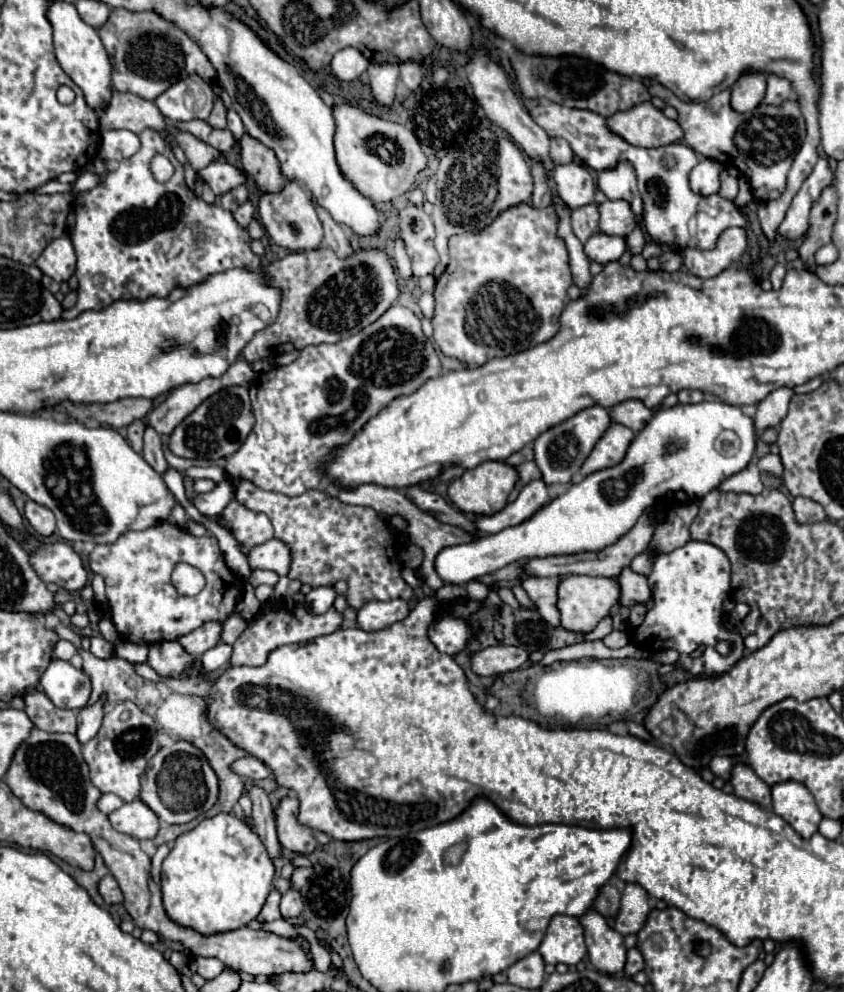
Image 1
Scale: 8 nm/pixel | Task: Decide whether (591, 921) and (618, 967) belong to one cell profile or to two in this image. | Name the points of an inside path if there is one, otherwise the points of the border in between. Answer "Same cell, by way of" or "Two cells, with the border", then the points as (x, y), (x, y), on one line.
Same cell, by way of (614, 960)

